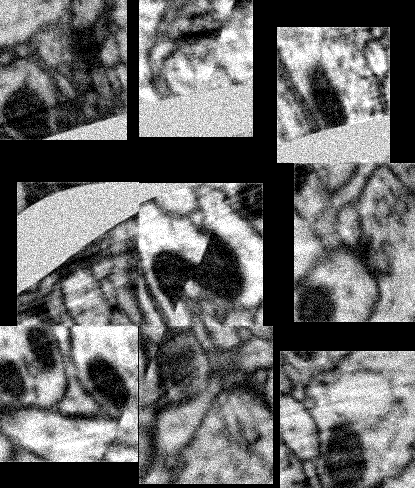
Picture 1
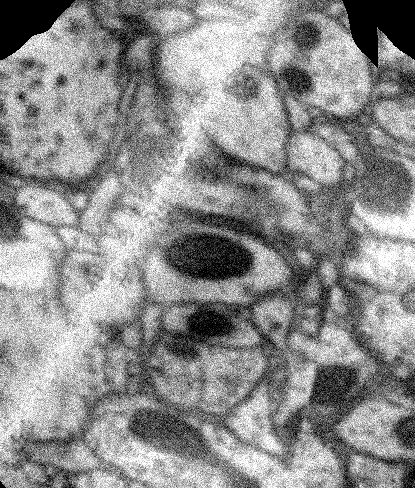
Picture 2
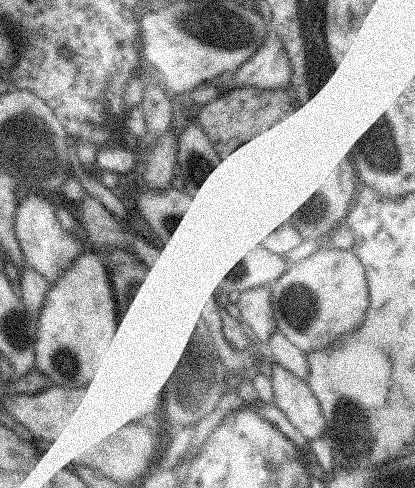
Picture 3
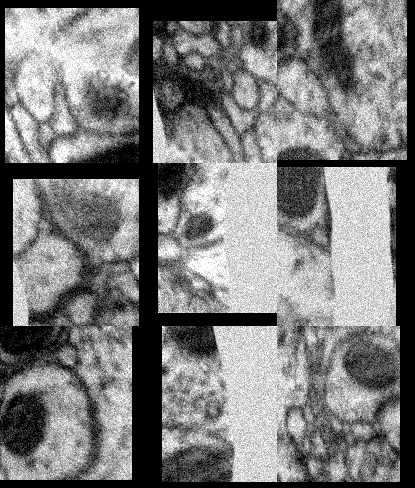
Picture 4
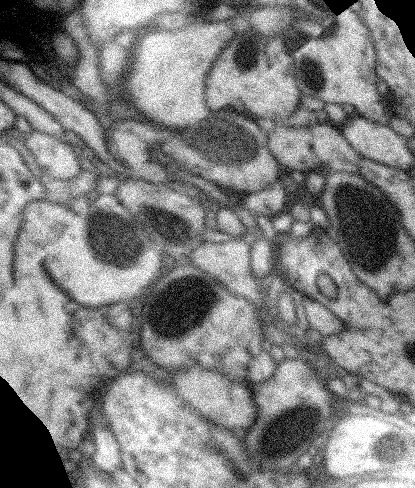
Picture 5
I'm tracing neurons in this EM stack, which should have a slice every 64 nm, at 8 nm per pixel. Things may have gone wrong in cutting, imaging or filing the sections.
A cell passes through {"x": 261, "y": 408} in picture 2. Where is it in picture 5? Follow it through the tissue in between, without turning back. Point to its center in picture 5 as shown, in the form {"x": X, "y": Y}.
{"x": 233, "y": 406}

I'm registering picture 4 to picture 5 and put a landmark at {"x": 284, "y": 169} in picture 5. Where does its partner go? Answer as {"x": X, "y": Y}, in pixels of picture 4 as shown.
{"x": 169, "y": 116}

